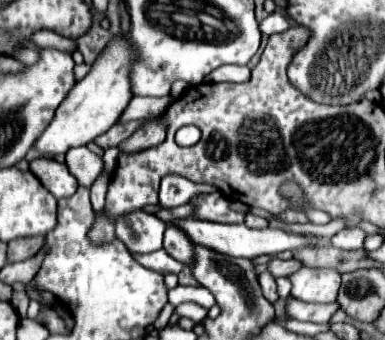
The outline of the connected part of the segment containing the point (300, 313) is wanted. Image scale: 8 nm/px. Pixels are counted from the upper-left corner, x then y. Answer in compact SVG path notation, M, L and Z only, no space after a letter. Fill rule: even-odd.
M298 299L286 301L288 317L298 321L310 321L310 323L328 323L336 309L338 309L338 303L304 303Z

